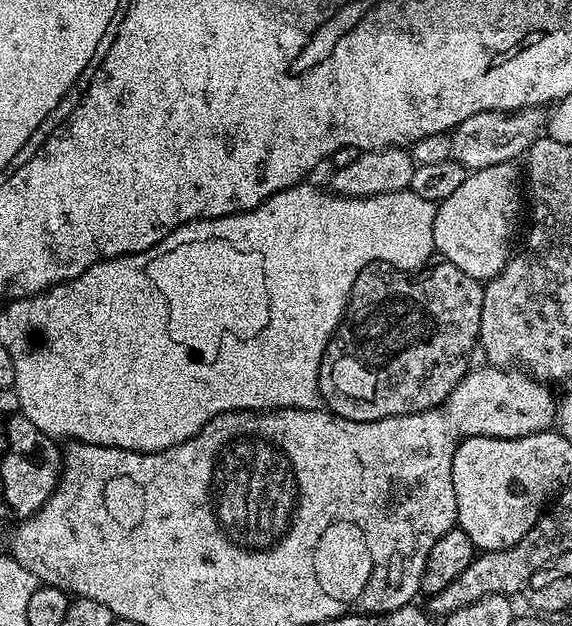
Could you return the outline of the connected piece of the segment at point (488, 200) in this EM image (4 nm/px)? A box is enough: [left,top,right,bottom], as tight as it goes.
[435,163,522,280]

